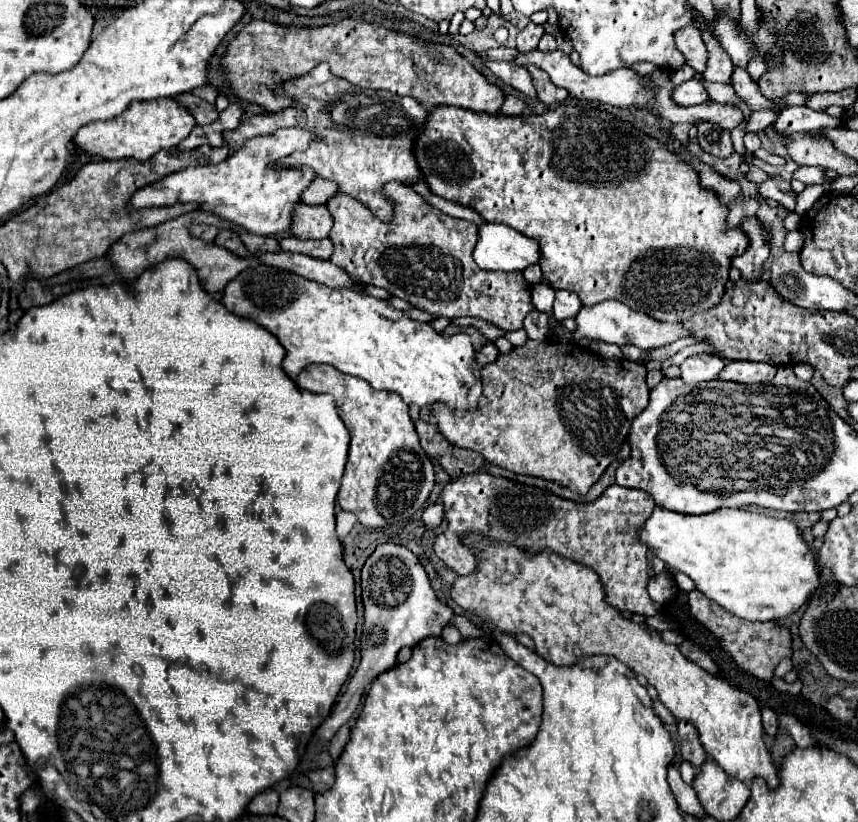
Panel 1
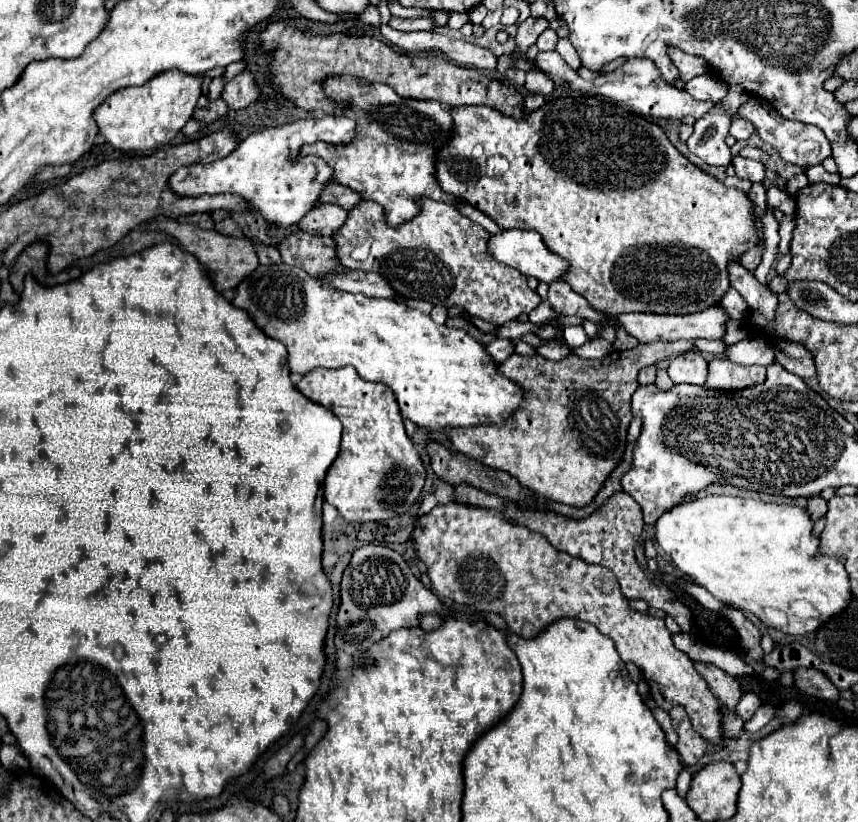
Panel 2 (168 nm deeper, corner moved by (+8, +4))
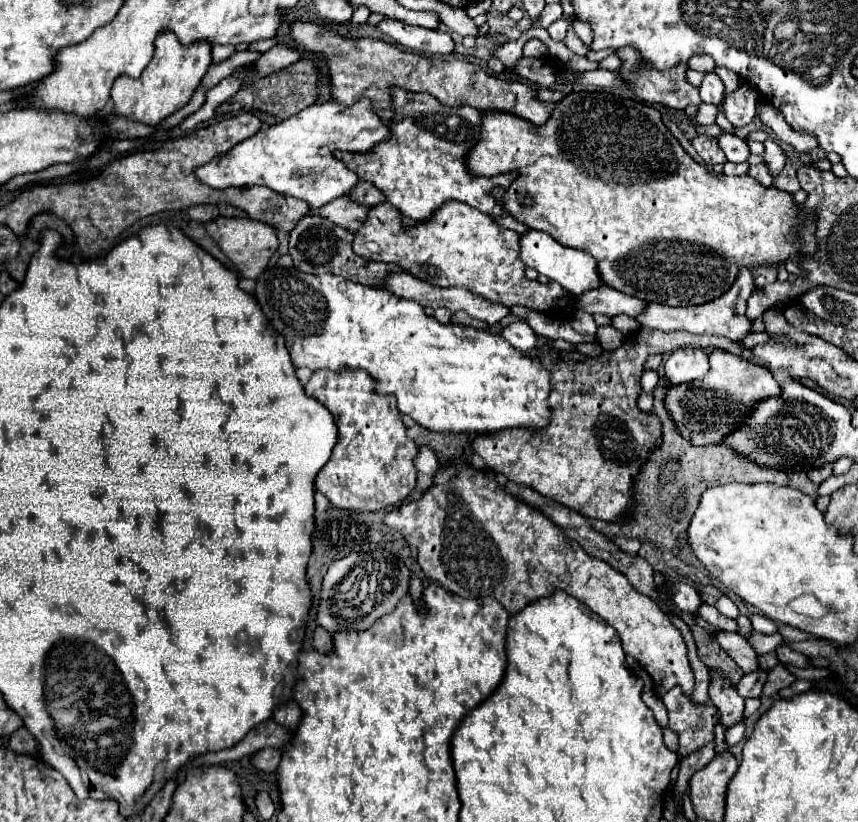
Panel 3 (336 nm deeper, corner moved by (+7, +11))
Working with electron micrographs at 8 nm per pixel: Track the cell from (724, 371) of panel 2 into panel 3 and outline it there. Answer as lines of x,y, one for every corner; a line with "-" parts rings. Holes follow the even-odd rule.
712,350
708,356
710,356
710,372
702,380
696,380
692,384
678,384
666,396
668,410
672,414
672,420
676,422
676,432
680,436
684,436
686,440
690,440
694,446
718,444
720,438
726,432
732,432
734,424
738,424
738,420
742,420
742,416
746,416
746,412
750,410
750,404
754,404
756,400
762,400
766,396
778,396
778,392
780,392
776,378
772,376
772,372
766,366
748,362
740,356
734,356
724,350
-
694,388
702,394
710,392
712,398
722,398
726,402
704,402
704,400
688,402
688,396
692,394

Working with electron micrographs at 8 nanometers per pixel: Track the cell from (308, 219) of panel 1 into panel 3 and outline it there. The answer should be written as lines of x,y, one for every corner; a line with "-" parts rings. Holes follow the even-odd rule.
342,196
340,200
332,200
330,204
322,206
318,210
318,214
350,232
356,232
362,226
362,220
366,220
366,212
368,206
360,206
352,200
348,200
346,196

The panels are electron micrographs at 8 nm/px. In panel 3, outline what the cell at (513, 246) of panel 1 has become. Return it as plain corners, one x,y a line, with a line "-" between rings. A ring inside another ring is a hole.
528,230
526,234
520,234
520,260
528,266
534,268
536,272
548,276
550,280
558,282
564,290
572,292
574,296
580,296
582,292
590,290
590,288
598,288
602,282
598,278
598,270
596,270
596,260
584,252
584,250
570,250
568,246
562,246
560,242
556,242
550,234
540,232
540,230

